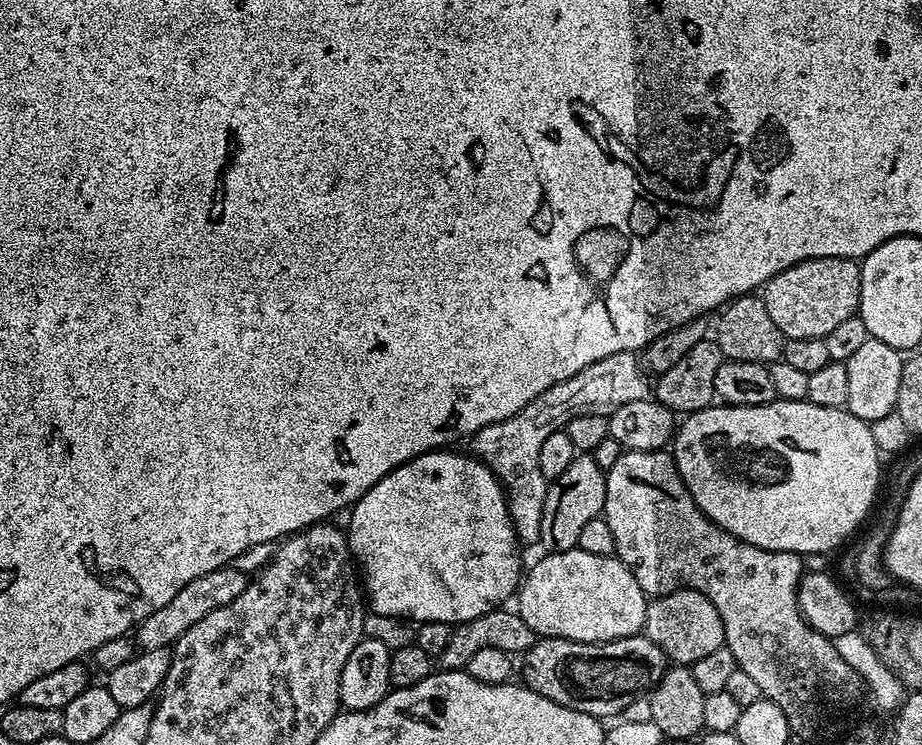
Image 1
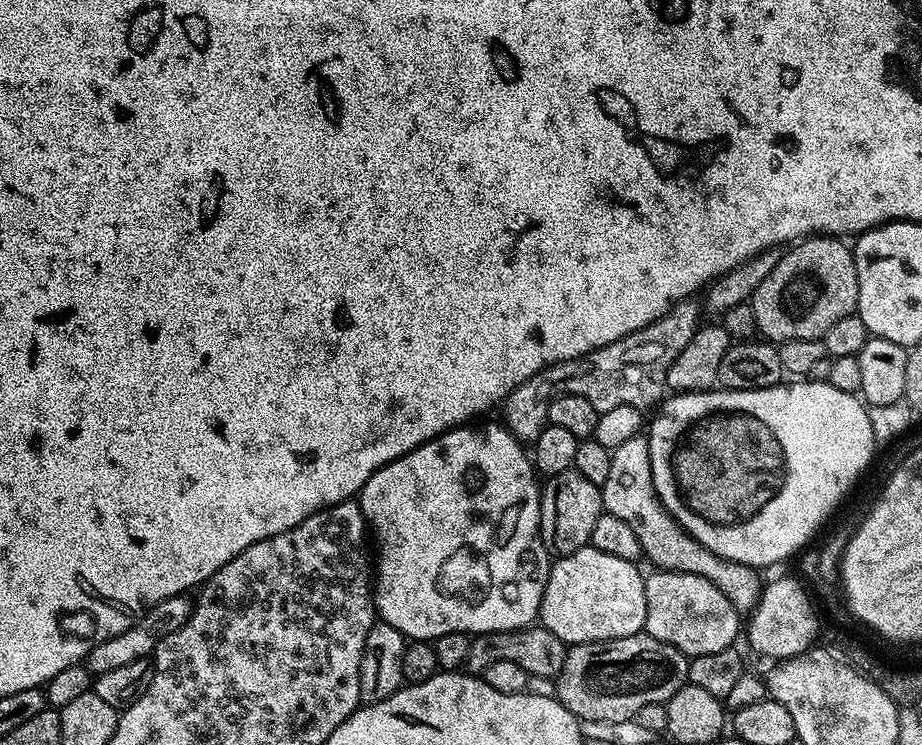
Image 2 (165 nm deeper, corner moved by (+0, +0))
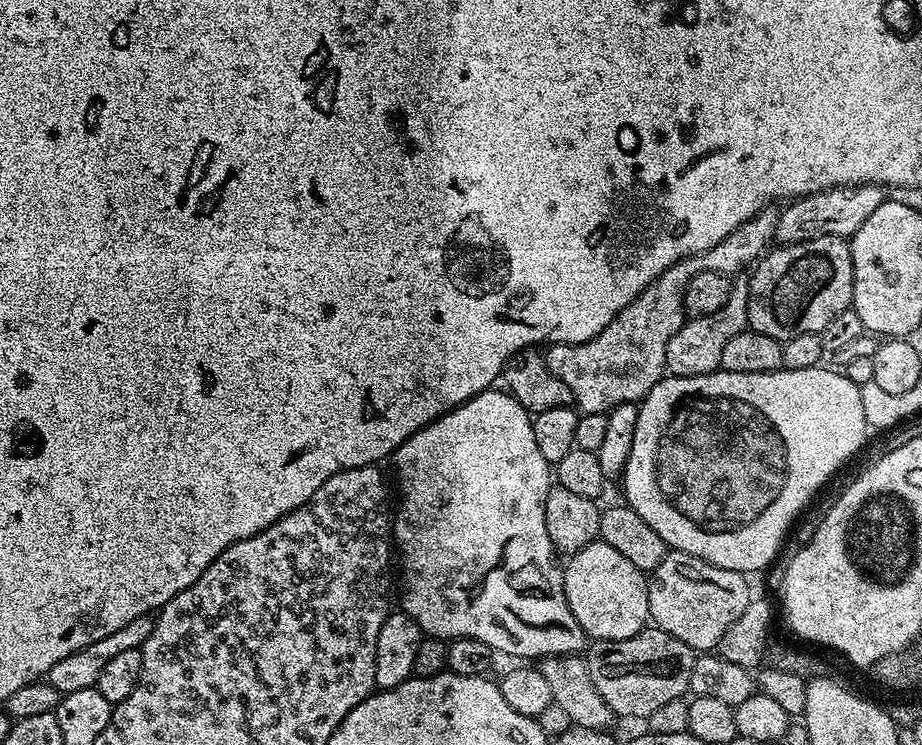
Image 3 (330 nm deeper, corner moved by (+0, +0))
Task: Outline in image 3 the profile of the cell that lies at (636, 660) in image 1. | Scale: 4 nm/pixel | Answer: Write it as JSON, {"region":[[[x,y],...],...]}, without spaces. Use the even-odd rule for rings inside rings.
{"region":[[[645,626],[634,638],[597,640],[586,652],[590,678],[617,717],[647,718],[665,702],[681,699],[688,692],[696,657],[697,653],[686,642],[678,642],[678,638],[655,626]]]}

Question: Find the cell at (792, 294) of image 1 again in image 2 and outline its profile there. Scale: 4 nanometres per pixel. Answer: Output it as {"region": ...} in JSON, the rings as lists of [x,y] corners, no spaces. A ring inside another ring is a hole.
{"region":[[[813,234],[799,242],[793,243],[789,252],[781,255],[778,266],[766,274],[762,286],[754,290],[752,299],[752,313],[756,319],[756,331],[763,339],[769,342],[783,342],[810,338],[819,340],[834,326],[834,322],[853,315],[858,302],[858,270],[856,258],[851,247],[843,244],[843,239],[832,234]]]}

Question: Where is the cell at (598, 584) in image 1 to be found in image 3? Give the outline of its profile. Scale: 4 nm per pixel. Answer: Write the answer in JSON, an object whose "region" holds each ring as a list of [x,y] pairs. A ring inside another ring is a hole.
{"region":[[[597,538],[582,550],[567,557],[564,569],[564,593],[570,614],[582,626],[585,637],[597,640],[634,638],[649,623],[648,576],[618,554],[614,546]]]}

